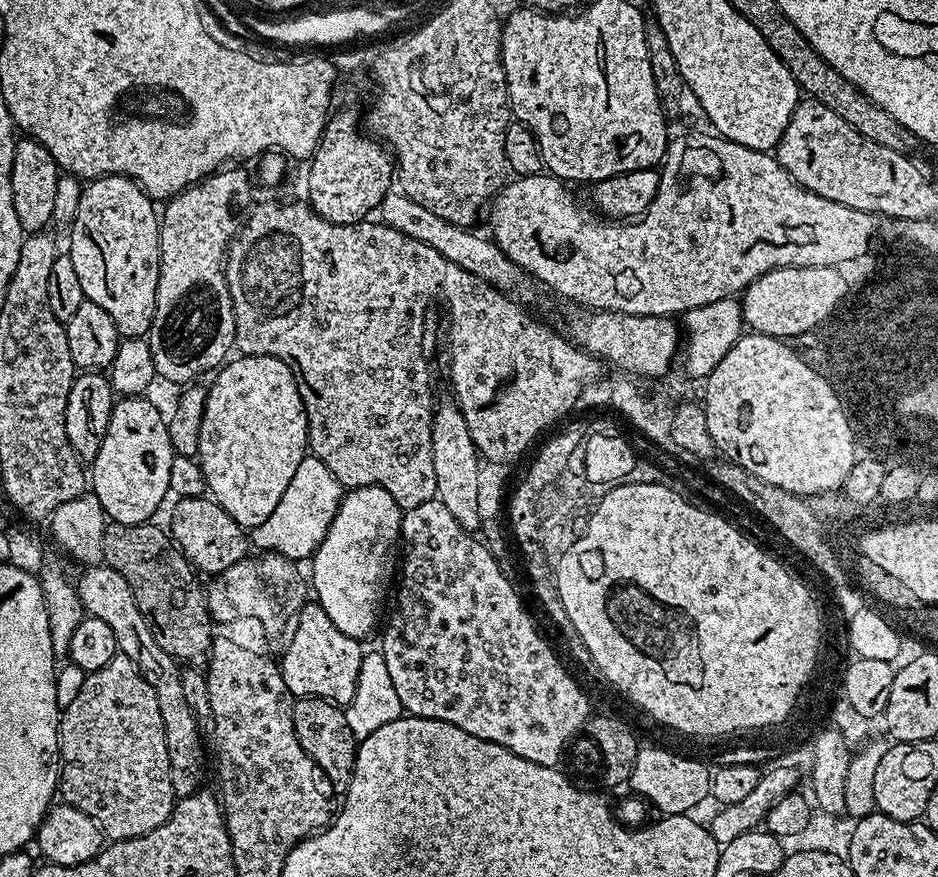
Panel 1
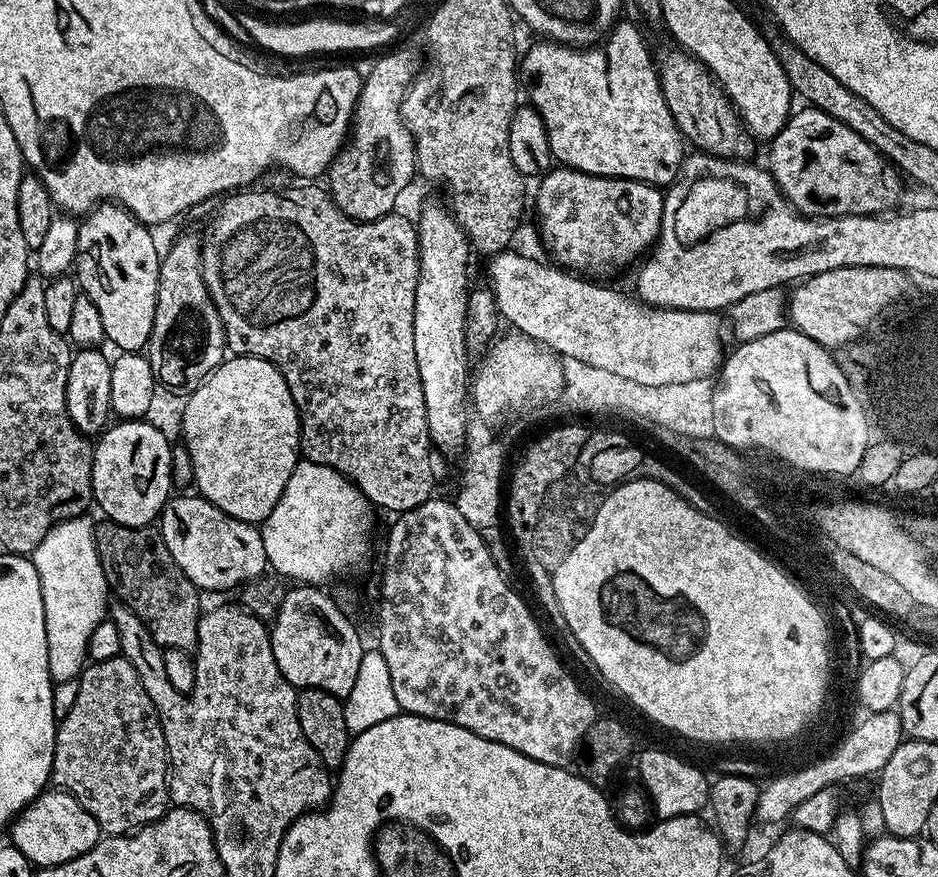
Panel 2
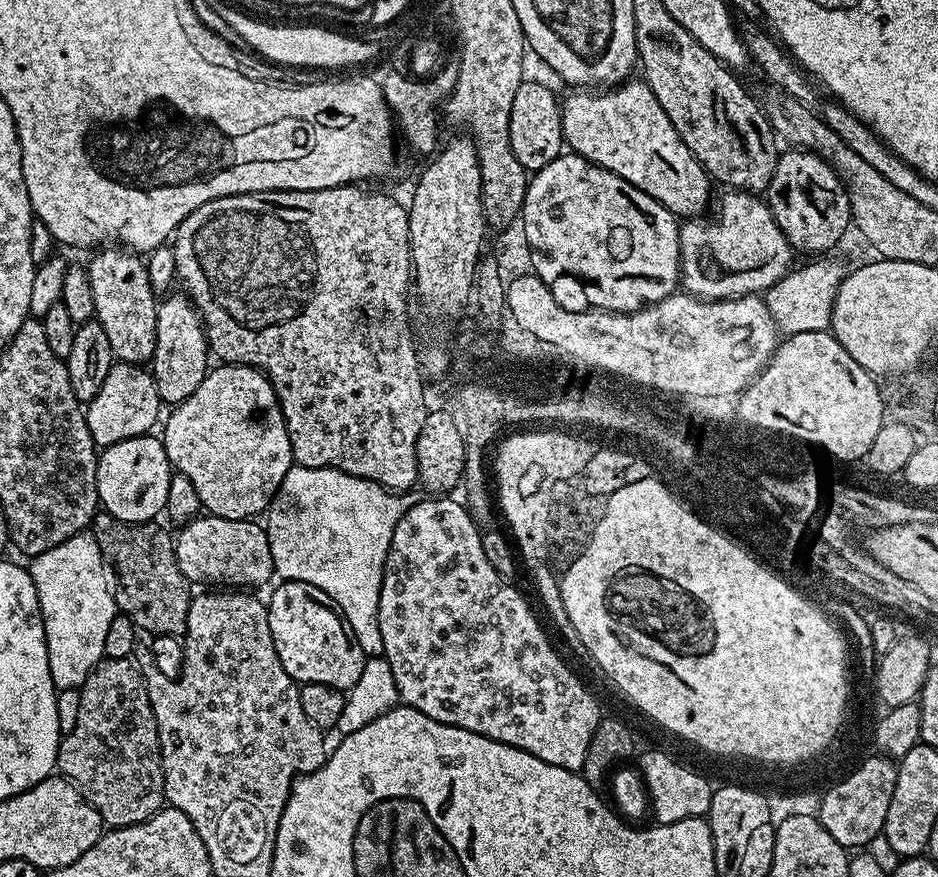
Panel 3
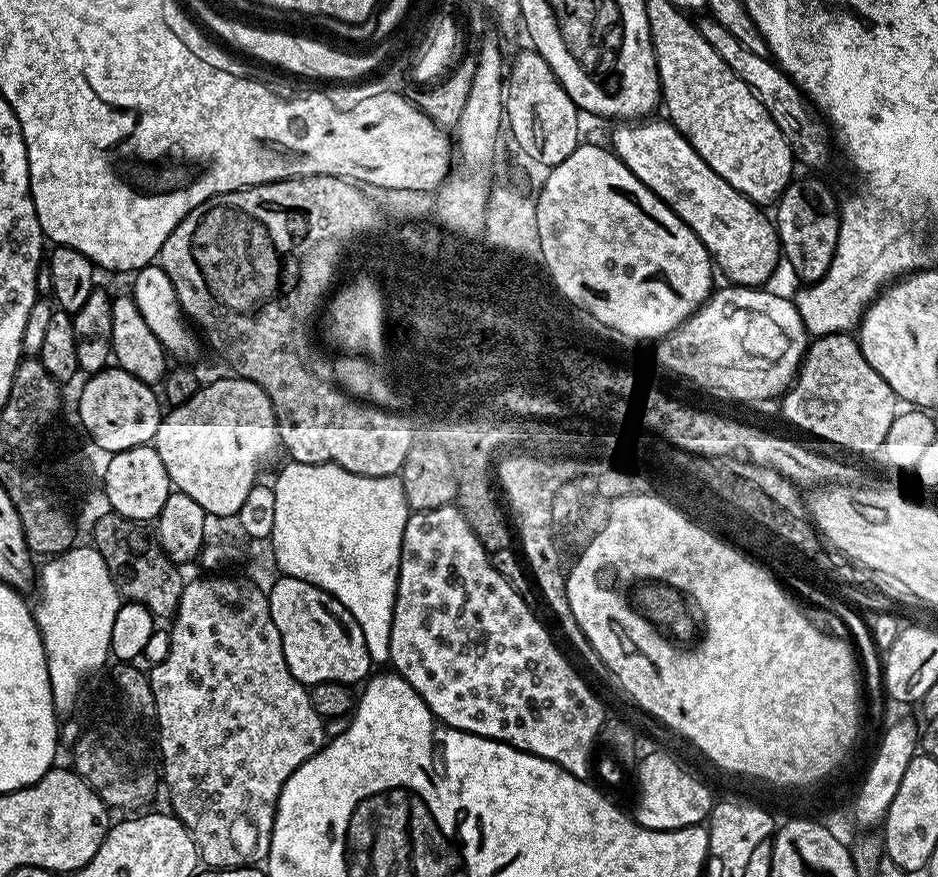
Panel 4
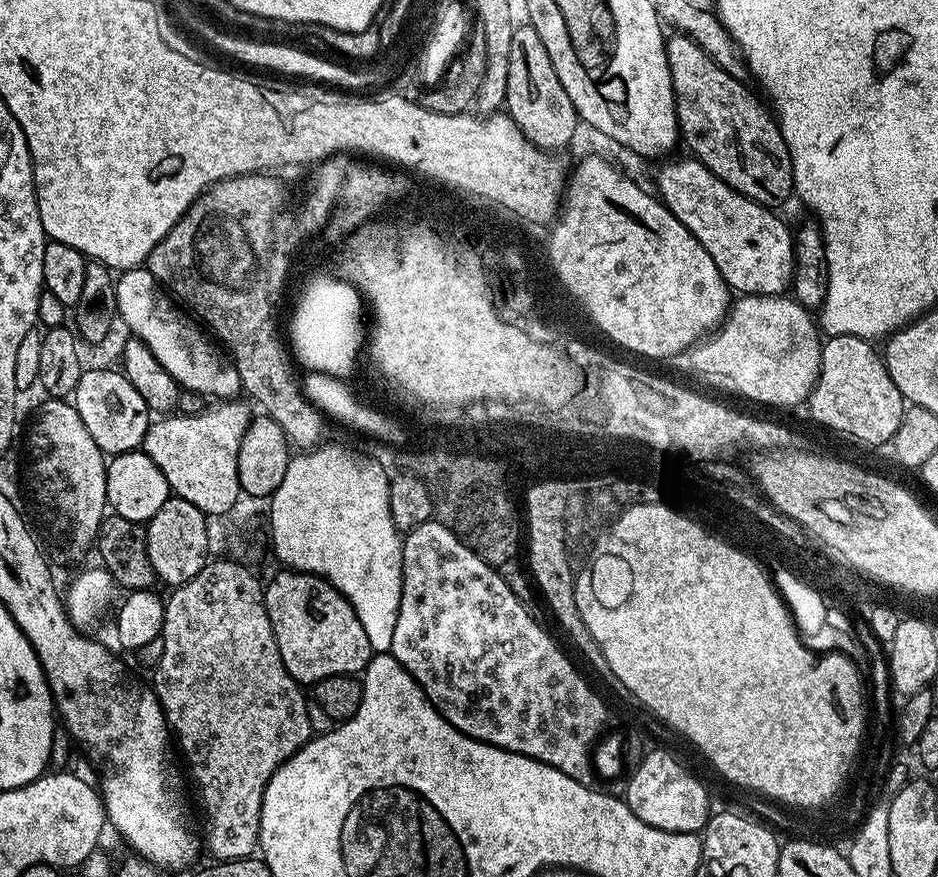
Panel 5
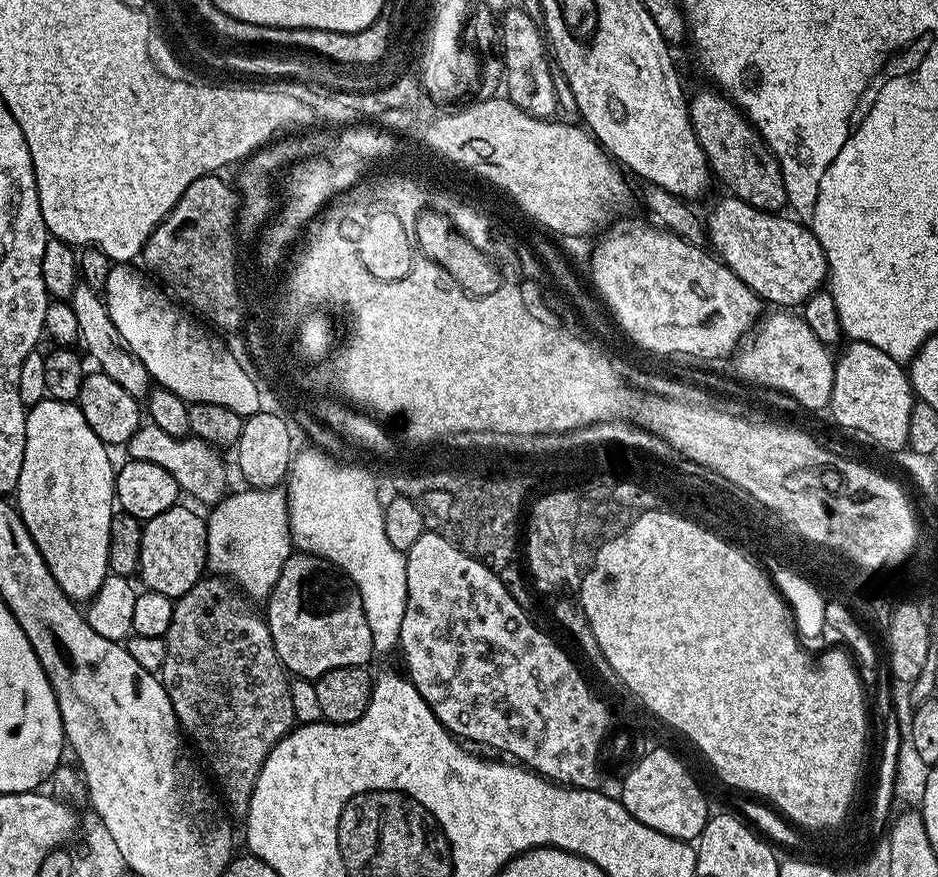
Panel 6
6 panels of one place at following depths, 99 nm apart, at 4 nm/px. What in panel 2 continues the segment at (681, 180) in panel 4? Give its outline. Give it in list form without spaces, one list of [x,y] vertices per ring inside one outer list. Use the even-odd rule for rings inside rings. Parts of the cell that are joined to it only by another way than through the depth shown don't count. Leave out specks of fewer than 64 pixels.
[[[620,22],[607,33],[606,39],[599,46],[574,48],[555,42],[540,43],[544,44],[534,45],[525,56],[523,53],[522,76],[523,79],[524,76],[528,79],[527,103],[538,110],[538,114],[546,126],[546,138],[550,142],[553,161],[557,165],[573,168],[591,176],[615,176],[622,180],[641,180],[644,184],[654,184],[657,186],[673,184],[676,180],[676,175],[680,173],[680,163],[684,161],[686,155],[686,149],[684,149],[686,144],[682,139],[680,129],[676,127],[675,118],[671,116],[671,112],[663,100],[663,92],[660,89],[660,73],[657,65],[654,63],[654,58],[652,62],[652,56],[648,53],[648,44],[644,41],[643,34],[634,25]]]

